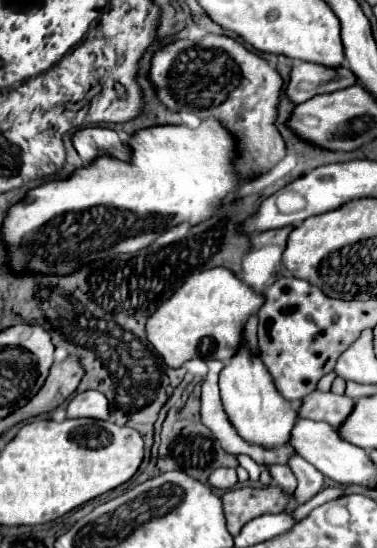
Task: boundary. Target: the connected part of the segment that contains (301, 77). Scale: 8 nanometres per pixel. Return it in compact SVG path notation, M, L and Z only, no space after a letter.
M301 62L301 66L295 66L291 72L287 96L291 98L291 102L301 104L317 94L331 94L353 84L357 84L357 80L347 66L327 68L313 62Z

